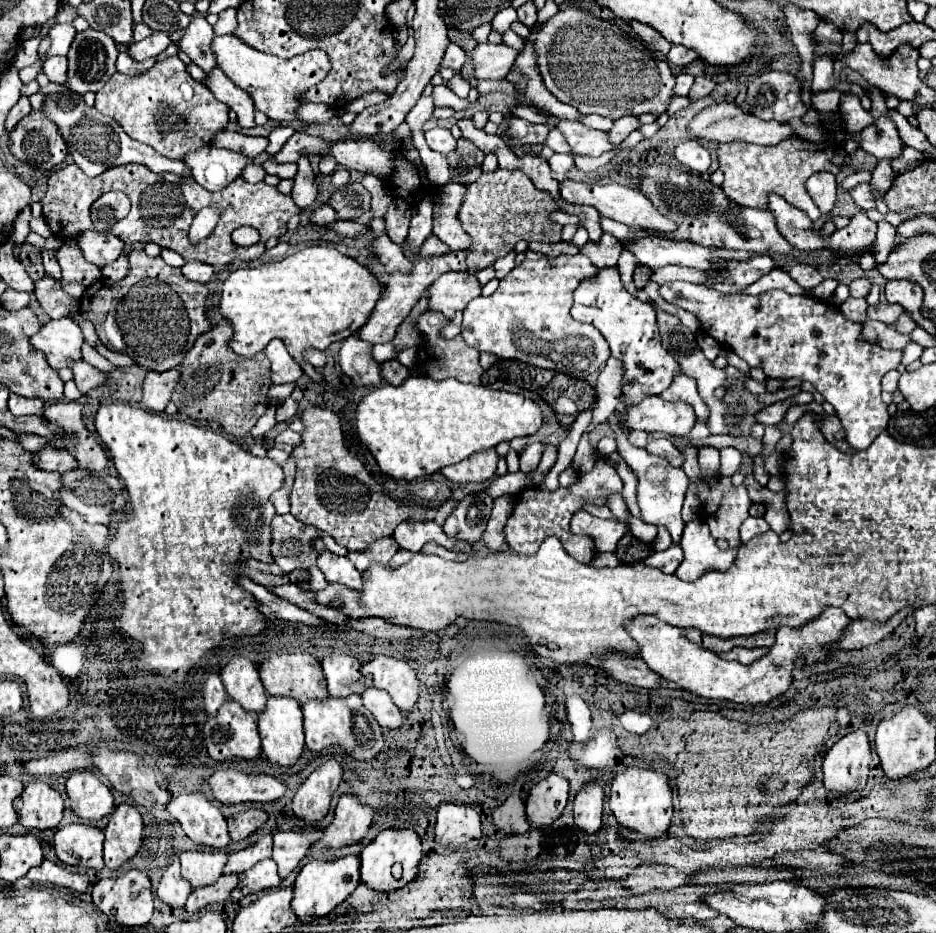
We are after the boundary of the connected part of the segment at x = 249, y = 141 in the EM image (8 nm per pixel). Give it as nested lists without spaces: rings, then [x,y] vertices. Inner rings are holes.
[[[221,130],[221,132],[213,138],[213,146],[239,152],[239,154],[243,154],[243,156],[247,156],[247,158],[255,158],[255,156],[259,156],[261,152],[265,152],[265,148],[267,148],[267,138],[245,136],[245,134],[239,134],[239,132]]]

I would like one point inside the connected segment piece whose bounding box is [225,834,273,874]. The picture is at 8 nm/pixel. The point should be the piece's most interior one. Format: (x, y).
(241, 861)

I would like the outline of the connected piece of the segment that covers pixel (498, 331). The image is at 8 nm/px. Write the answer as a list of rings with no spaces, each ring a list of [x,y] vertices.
[[[583,254],[575,256],[559,256],[559,258],[539,258],[537,262],[525,260],[521,266],[515,266],[499,284],[499,288],[491,296],[479,296],[469,302],[467,310],[463,310],[463,330],[461,336],[467,346],[477,352],[489,352],[505,360],[519,360],[539,368],[555,370],[567,374],[571,378],[587,378],[593,372],[599,372],[607,358],[611,356],[609,344],[603,334],[585,322],[577,322],[571,318],[569,310],[573,304],[573,292],[581,284],[581,280],[595,278],[599,268],[591,264],[591,260]]]

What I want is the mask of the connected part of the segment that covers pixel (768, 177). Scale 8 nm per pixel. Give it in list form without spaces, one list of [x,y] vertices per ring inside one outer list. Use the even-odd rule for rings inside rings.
[[[841,120],[825,126],[825,138],[819,142],[803,140],[799,136],[791,136],[787,140],[781,140],[775,146],[757,146],[749,142],[735,140],[731,144],[719,144],[717,158],[719,158],[719,170],[725,174],[723,192],[729,200],[737,202],[739,206],[747,208],[761,208],[767,210],[769,194],[777,194],[785,198],[795,208],[803,210],[811,220],[817,220],[821,216],[821,210],[813,206],[813,200],[805,188],[805,182],[815,172],[833,172],[837,174],[841,166],[833,164],[833,154],[843,148],[843,136],[847,134],[845,124]]]

